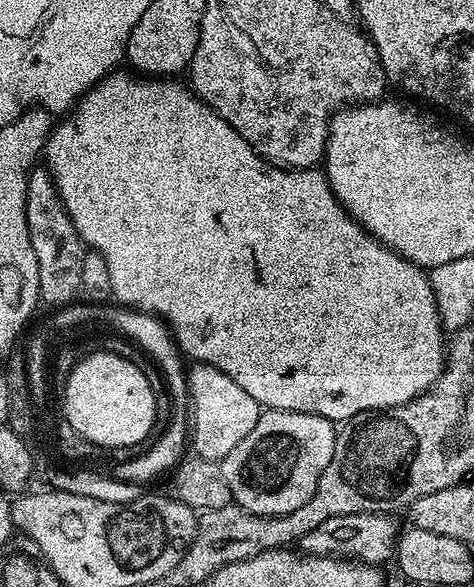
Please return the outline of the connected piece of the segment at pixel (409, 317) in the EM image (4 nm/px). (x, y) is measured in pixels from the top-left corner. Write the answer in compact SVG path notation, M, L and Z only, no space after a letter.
M113 71L109 73L108 76L103 77L98 84L92 86L92 88L72 106L67 116L57 120L55 124L53 124L52 134L48 136L48 141L44 144L42 154L43 160L48 160L48 162L46 162L46 168L56 181L58 195L62 199L62 203L66 207L66 211L78 231L78 235L84 240L85 246L87 246L89 250L100 253L102 259L106 259L106 268L110 270L112 297L115 298L121 306L155 314L156 317L165 322L172 331L176 344L179 346L185 358L190 359L190 357L193 357L191 359L193 362L201 365L209 365L210 367L218 367L218 371L230 375L230 379L234 379L234 383L238 383L238 387L242 387L242 391L246 391L246 395L250 395L250 399L257 401L264 409L281 409L282 411L298 411L299 413L309 413L310 415L322 415L326 420L333 423L347 423L360 413L371 413L381 409L393 409L399 405L406 404L407 401L414 400L415 397L421 397L423 393L429 392L429 390L439 382L440 375L444 372L444 363L446 360L446 330L440 321L438 303L432 290L432 284L428 282L428 273L421 269L419 265L413 263L413 261L408 261L390 247L383 245L377 237L371 237L368 232L341 207L340 200L334 195L327 176L325 176L319 168L281 169L279 165L271 165L269 161L264 160L263 157L260 157L253 151L250 143L246 143L246 139L242 139L242 135L238 135L238 131L234 131L234 127L230 127L230 123L226 123L226 119L222 119L222 115L218 115L209 105L204 104L187 84L179 85L179 83L176 82L178 80L165 79L163 76L137 75L132 71L129 71L130 73L120 72L121 71Z

